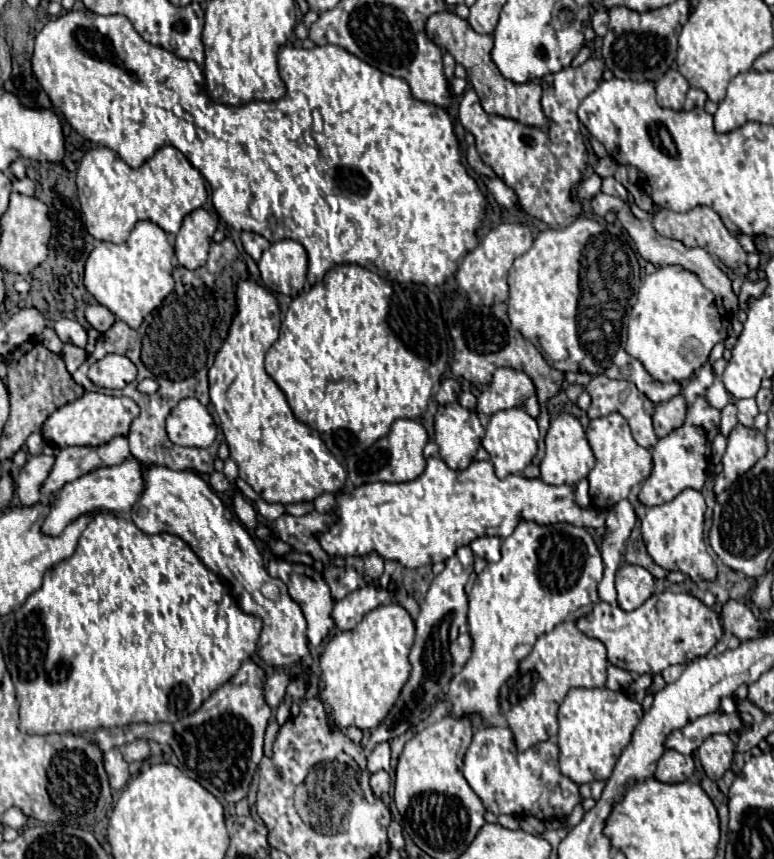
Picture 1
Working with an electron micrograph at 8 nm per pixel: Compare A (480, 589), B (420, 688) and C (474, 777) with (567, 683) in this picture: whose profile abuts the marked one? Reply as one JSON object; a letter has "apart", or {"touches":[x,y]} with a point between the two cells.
{"A":{"touches":[524,658]},"B":"apart","C":{"touches":[530,746]}}

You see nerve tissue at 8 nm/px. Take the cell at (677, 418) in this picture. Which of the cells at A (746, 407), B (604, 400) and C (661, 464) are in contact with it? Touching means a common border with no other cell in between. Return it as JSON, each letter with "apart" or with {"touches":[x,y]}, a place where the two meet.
{"A":"apart","B":{"touches":[652,423]},"C":{"touches":[678,426]}}

